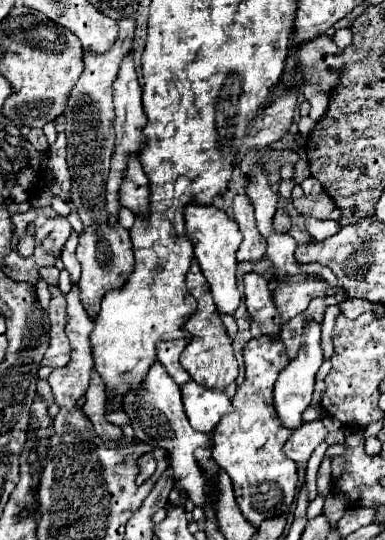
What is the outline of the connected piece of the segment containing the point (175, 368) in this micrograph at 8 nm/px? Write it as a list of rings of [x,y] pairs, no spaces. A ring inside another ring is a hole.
[[[172,339],[172,341],[162,341],[156,347],[156,357],[158,361],[166,367],[166,371],[170,373],[170,377],[182,385],[186,381],[190,381],[190,375],[180,367],[180,353],[184,351],[184,347],[188,345],[188,339]]]

